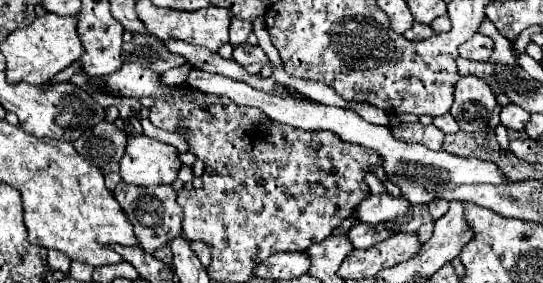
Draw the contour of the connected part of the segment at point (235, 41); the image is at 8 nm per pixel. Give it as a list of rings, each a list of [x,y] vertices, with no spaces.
[[[232,19],[232,25],[230,25],[230,43],[234,47],[238,45],[244,45],[248,41],[248,35],[252,33],[252,23],[250,21],[240,21],[240,19]]]

